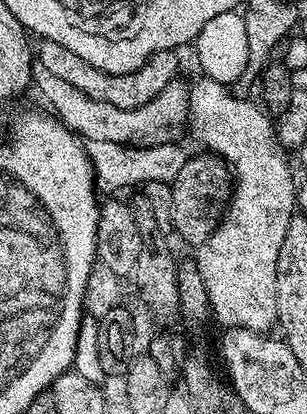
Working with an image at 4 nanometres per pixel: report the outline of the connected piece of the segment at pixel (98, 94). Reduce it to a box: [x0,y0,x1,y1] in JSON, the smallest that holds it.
[38,39,181,109]

